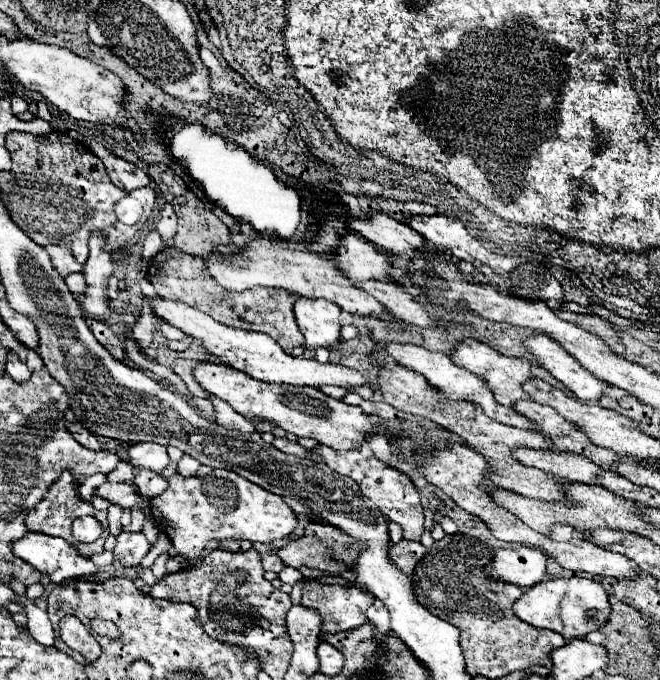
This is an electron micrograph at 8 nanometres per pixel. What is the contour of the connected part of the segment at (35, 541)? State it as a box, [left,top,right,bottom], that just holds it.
[12,532,96,584]

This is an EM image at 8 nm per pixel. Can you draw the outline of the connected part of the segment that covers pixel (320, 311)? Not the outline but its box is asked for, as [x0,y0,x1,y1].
[294,298,340,348]

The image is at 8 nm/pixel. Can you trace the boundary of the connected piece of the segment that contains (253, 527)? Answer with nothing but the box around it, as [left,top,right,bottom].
[150,470,298,558]

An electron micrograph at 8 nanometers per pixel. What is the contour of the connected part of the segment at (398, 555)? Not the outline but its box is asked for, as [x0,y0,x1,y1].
[389,540,426,574]

